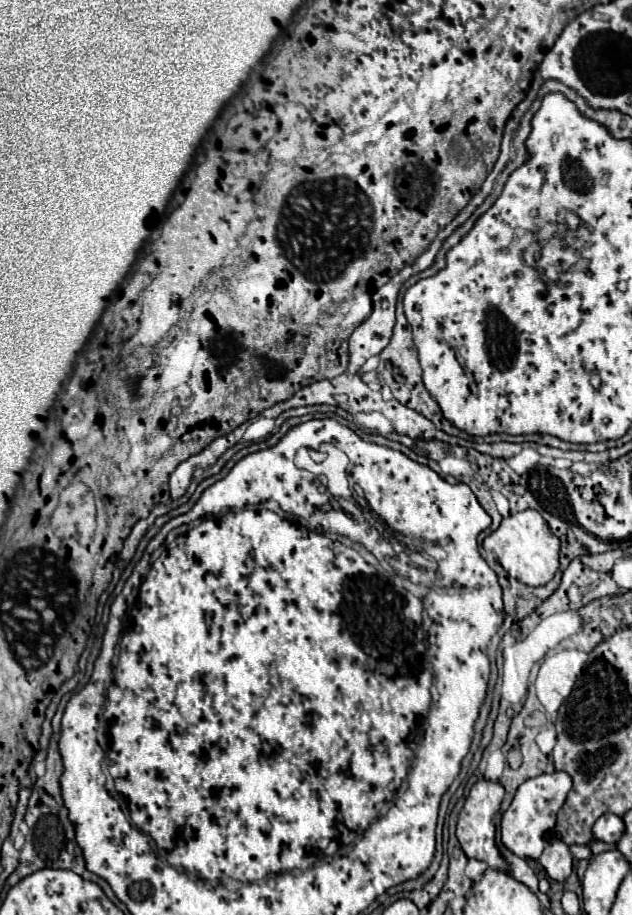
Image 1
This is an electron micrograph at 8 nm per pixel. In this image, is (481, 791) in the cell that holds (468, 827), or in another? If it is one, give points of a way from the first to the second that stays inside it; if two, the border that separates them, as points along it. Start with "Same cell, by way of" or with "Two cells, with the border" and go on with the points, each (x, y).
Same cell, by way of (470, 819)

